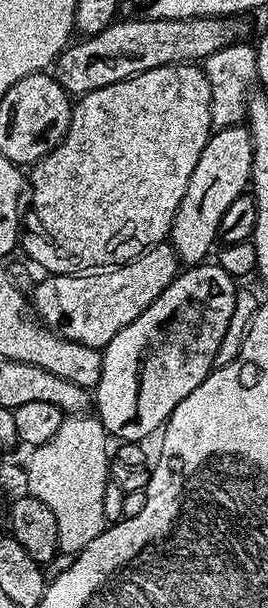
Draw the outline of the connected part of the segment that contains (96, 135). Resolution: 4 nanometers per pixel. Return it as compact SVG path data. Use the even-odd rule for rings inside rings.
M187 62L185 64L165 64L160 66L156 70L144 70L140 74L136 74L132 78L127 80L121 80L120 82L112 82L112 86L104 86L100 90L92 90L86 93L73 105L70 114L70 125L68 126L68 134L63 138L61 144L58 144L52 149L44 159L39 160L37 164L33 165L28 172L28 192L34 195L34 220L38 224L34 224L30 228L30 233L23 235L20 240L21 251L26 251L26 256L34 264L39 264L43 268L43 273L51 276L84 276L87 274L93 274L99 270L109 270L120 264L127 264L129 260L134 260L137 256L142 255L143 252L147 252L149 248L154 248L156 245L163 243L169 237L172 230L172 222L176 218L176 210L180 210L180 202L184 199L184 190L188 190L188 178L192 178L192 170L196 170L196 162L200 162L200 150L204 150L204 146L208 142L212 127L210 124L209 116L209 82L205 76L203 69L199 67L197 63Z

